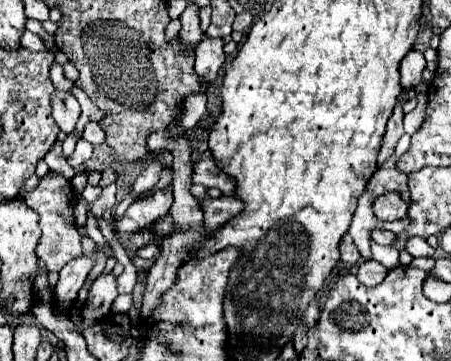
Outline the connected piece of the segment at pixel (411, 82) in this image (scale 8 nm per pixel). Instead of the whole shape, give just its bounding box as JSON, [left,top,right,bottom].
[400,49,426,91]

